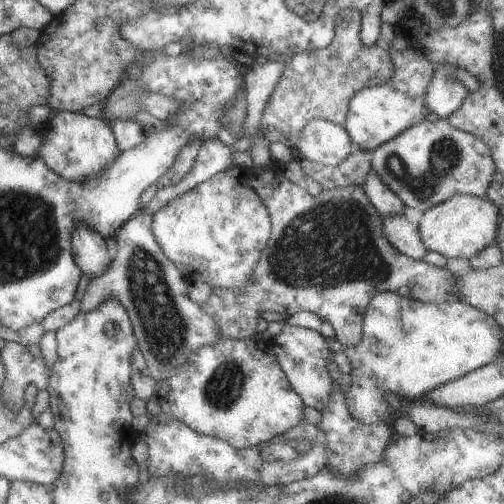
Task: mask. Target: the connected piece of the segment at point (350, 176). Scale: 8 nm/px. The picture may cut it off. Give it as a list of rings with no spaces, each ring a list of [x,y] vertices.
[[[358,148],[334,166],[300,158],[298,152],[294,152],[293,159],[300,163],[306,176],[312,176],[321,188],[326,190],[346,185],[362,186],[371,171],[370,151]]]

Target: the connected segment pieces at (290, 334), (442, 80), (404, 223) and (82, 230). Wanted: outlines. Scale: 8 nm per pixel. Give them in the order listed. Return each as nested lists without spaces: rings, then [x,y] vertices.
[[[286,322],[280,334],[277,334],[273,340],[274,356],[292,388],[298,393],[306,407],[322,412],[327,408],[334,382],[326,369],[328,360],[333,360],[334,354],[326,343],[326,338],[318,331],[292,326]]]
[[[453,65],[435,68],[430,84],[425,92],[425,103],[440,119],[452,114],[464,102],[469,90],[453,77]]]
[[[403,214],[381,216],[381,227],[388,242],[398,252],[417,261],[422,261],[428,252],[419,235],[416,223]]]
[[[79,221],[74,228],[71,251],[81,272],[92,278],[104,274],[112,262],[104,237]]]

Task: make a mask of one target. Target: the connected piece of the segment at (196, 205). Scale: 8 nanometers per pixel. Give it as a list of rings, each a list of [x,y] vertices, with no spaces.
[[[222,171],[172,199],[166,206],[153,214],[152,230],[156,242],[172,264],[189,283],[203,282],[209,287],[234,289],[253,275],[262,249],[271,233],[271,222],[264,203],[245,184],[237,171]]]

